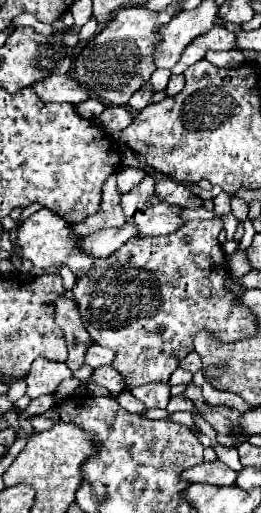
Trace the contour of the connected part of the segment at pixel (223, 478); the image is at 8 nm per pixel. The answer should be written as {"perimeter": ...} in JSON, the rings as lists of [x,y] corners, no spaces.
{"perimeter":[[[222,461],[202,463],[182,473],[188,483],[210,483],[210,485],[236,485],[236,471],[226,467]]]}

